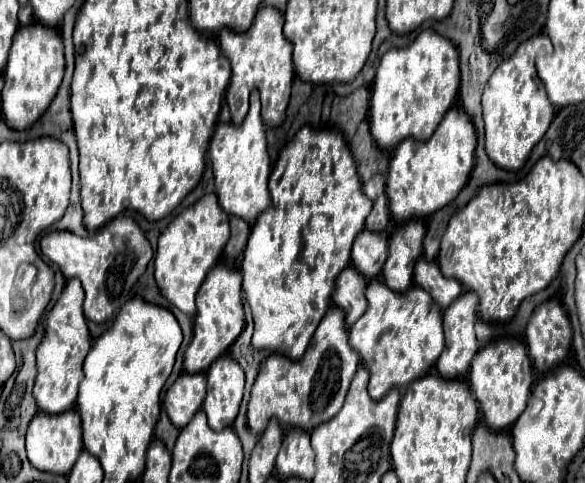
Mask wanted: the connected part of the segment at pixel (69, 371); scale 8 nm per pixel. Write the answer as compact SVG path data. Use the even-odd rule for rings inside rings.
M69 279L55 307L47 315L45 333L37 347L37 379L33 387L33 397L41 411L63 413L75 407L77 387L83 379L83 361L91 347L89 329L83 315L83 287L79 279Z

